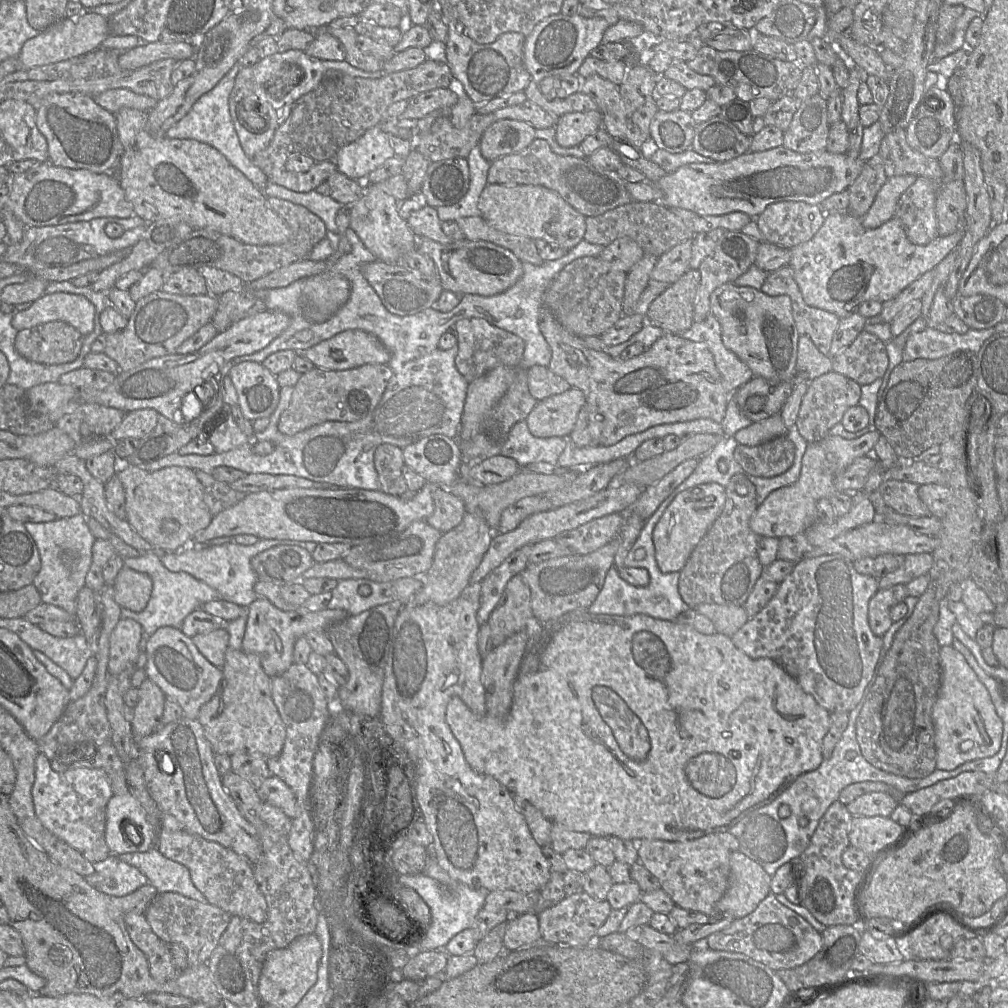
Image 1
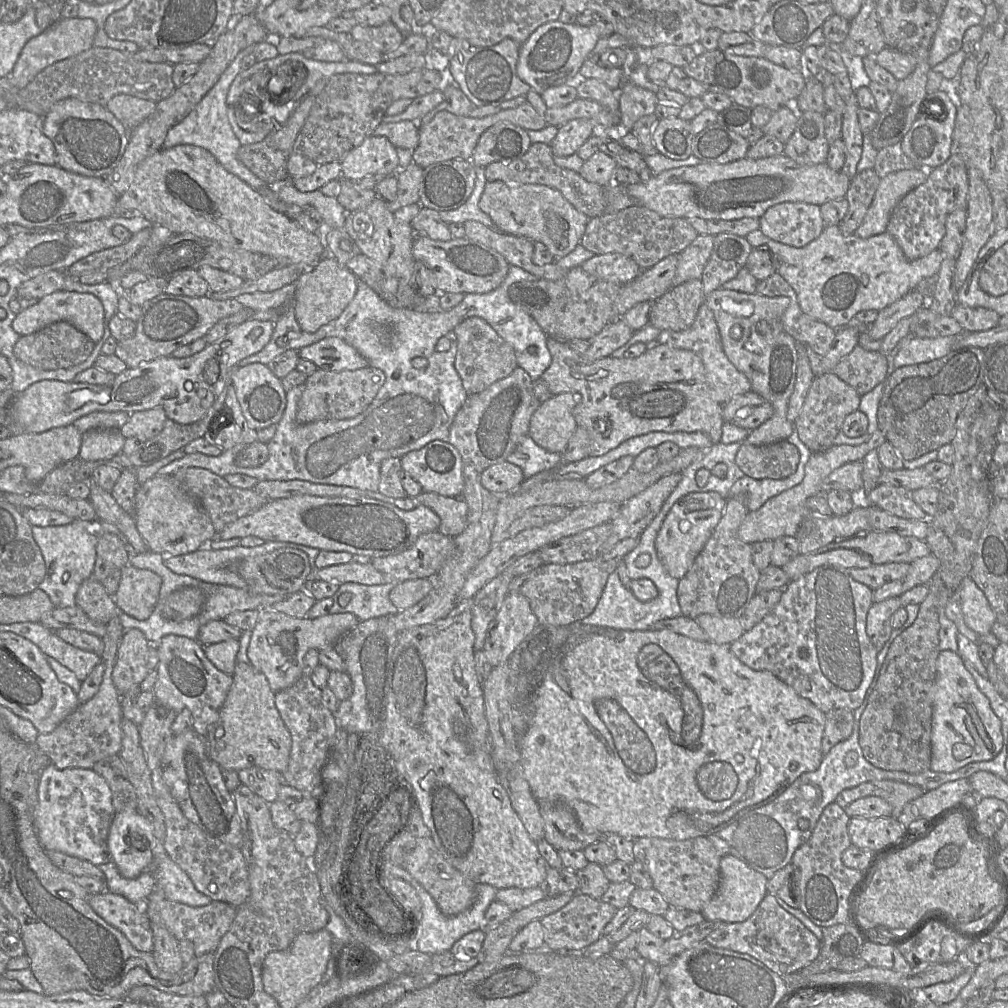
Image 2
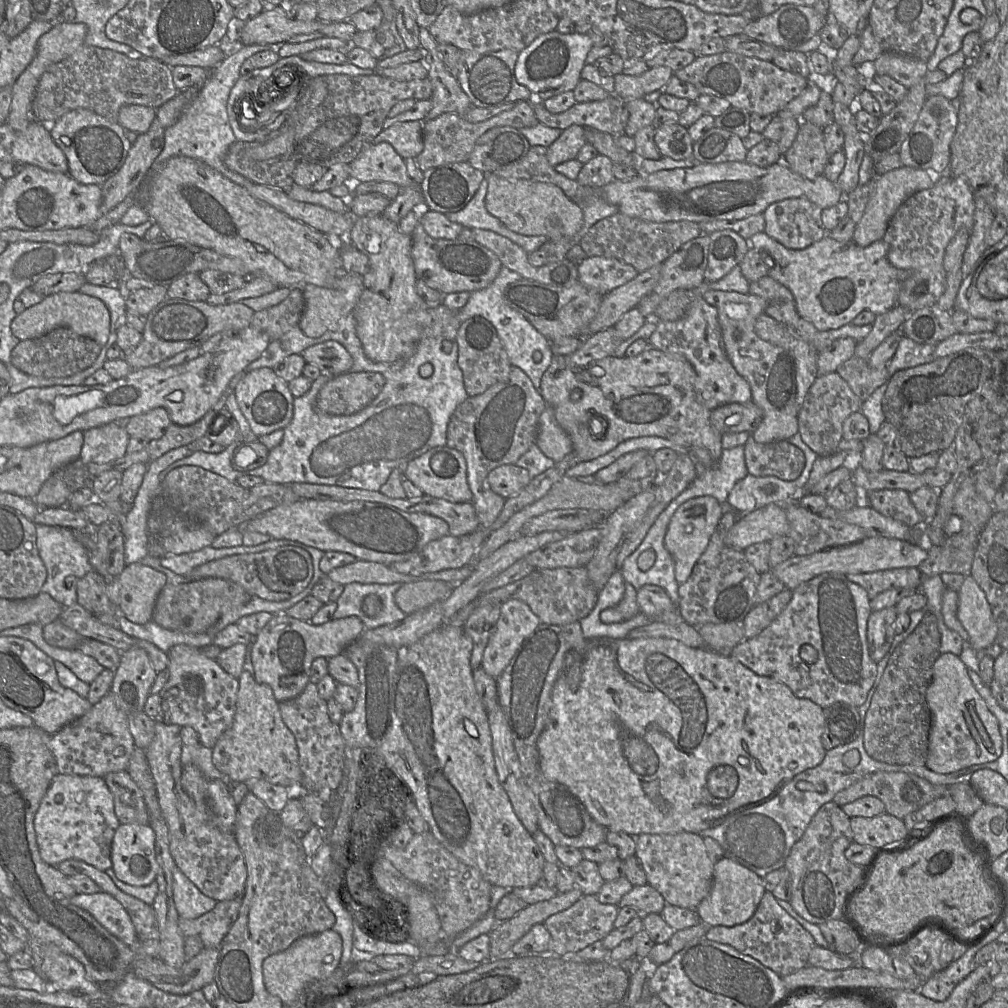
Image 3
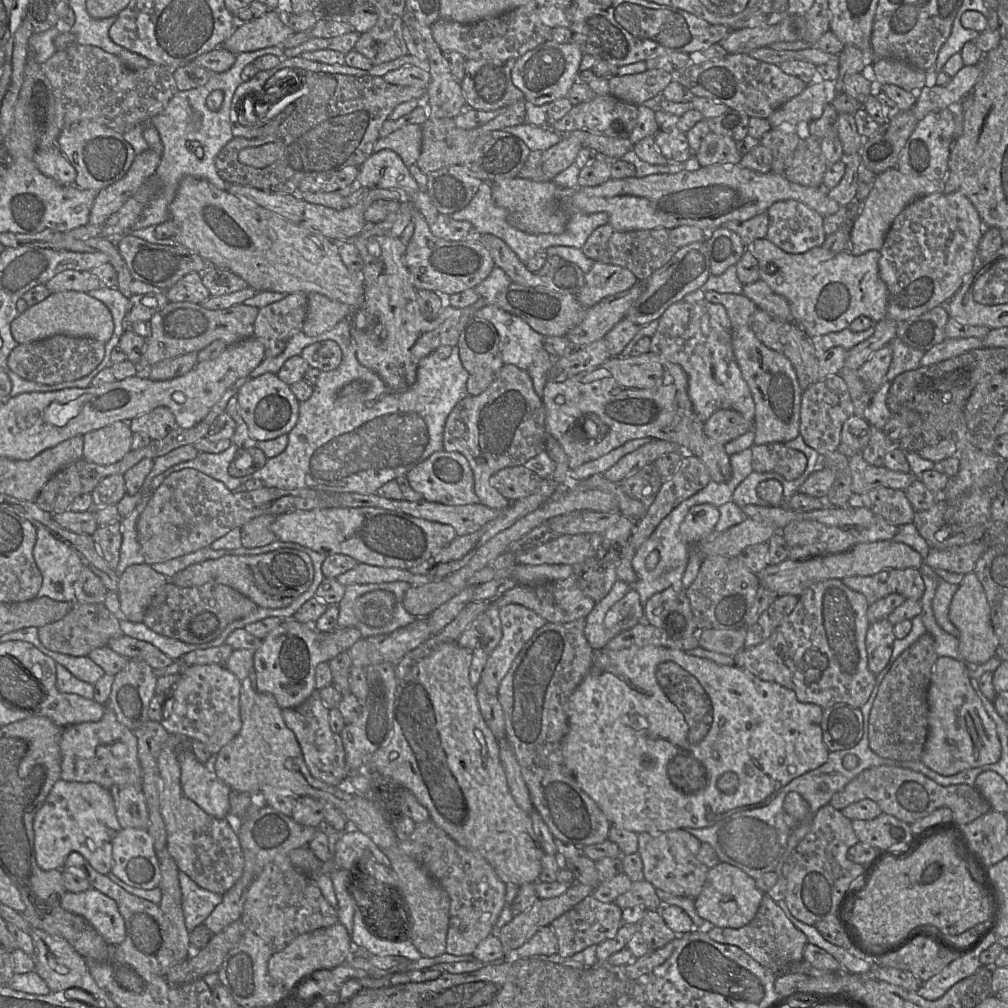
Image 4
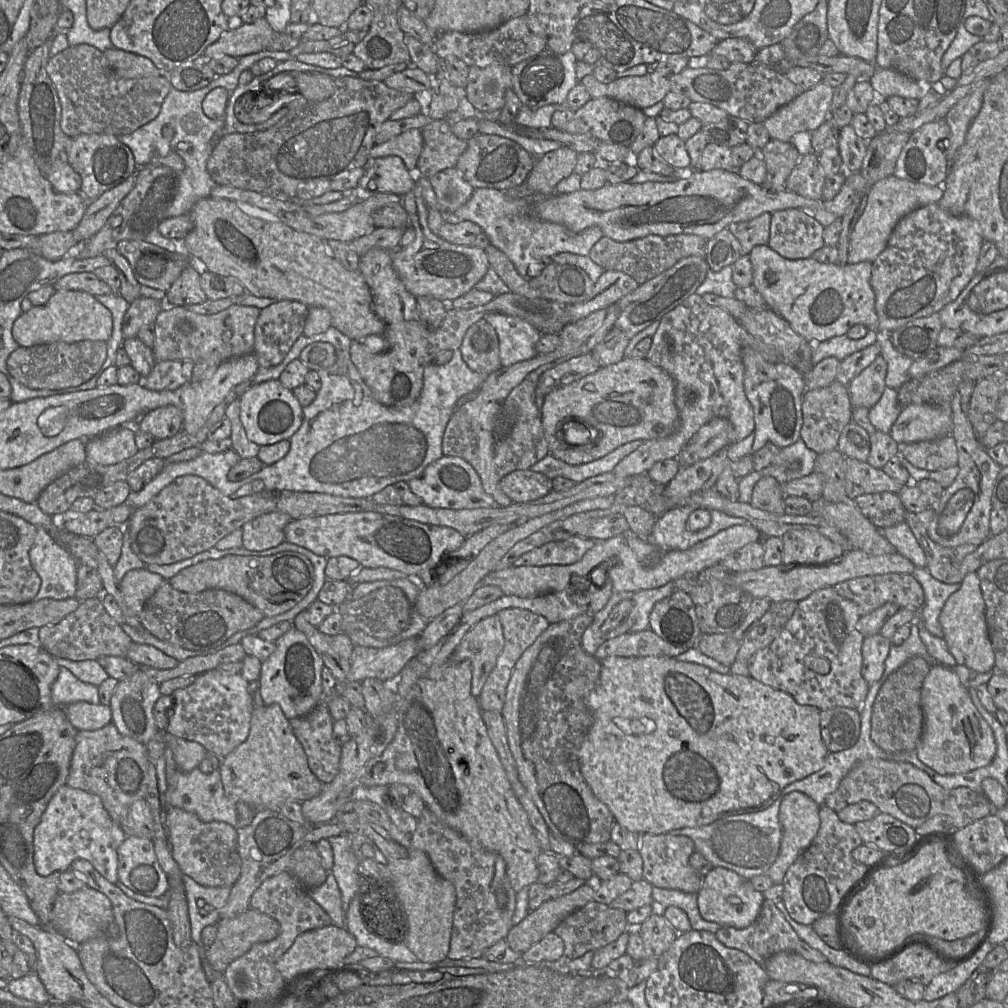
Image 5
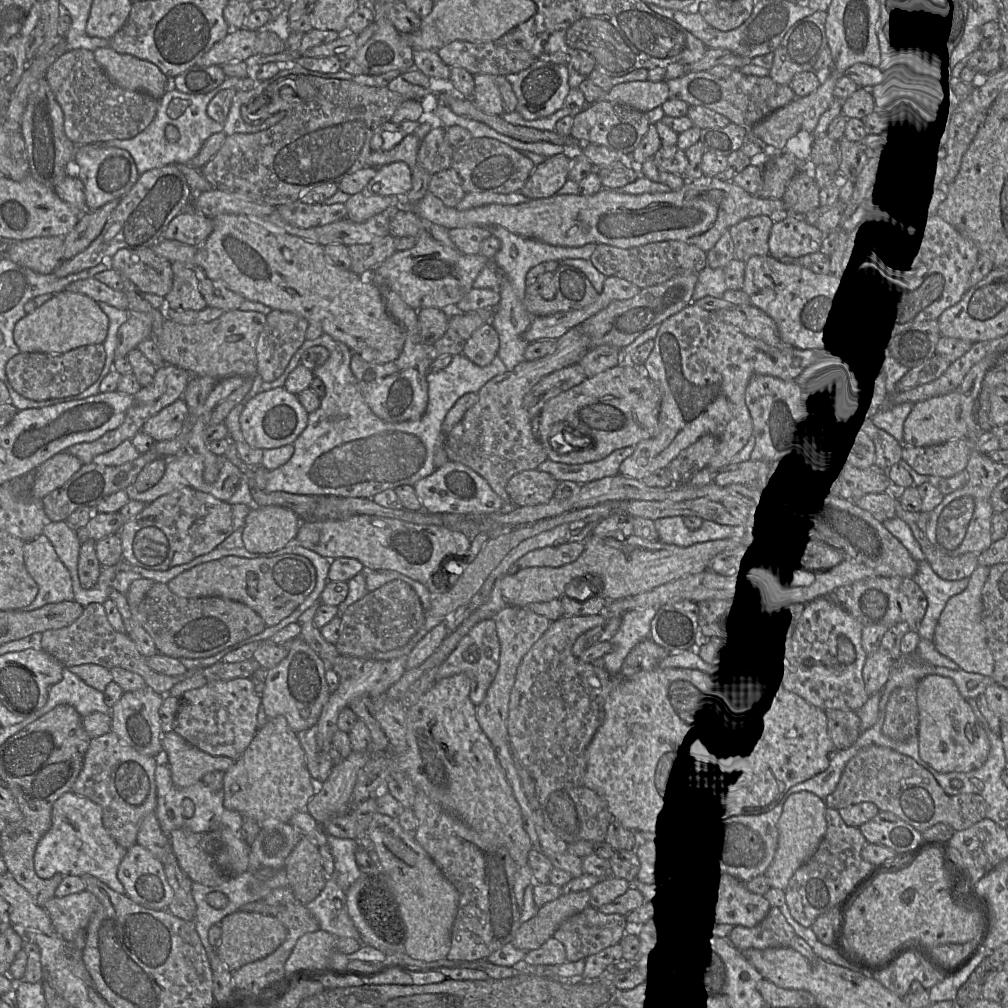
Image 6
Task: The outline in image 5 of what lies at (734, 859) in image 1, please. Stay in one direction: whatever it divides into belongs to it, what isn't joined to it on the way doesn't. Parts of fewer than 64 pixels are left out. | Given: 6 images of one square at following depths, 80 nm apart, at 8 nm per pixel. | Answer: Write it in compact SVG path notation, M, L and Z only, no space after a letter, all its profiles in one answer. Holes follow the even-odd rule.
M713 867L702 879L702 885L697 893L698 908L701 916L721 927L729 926L738 929L747 928L758 917L764 896L754 889L750 880L736 872L723 867Z

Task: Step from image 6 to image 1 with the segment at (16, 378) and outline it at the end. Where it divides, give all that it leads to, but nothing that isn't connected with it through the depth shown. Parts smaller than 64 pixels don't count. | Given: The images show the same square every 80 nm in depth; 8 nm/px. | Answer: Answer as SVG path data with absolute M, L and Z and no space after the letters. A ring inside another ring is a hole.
M51 321L18 331L14 347L27 360L65 364L79 356L84 336L64 321Z

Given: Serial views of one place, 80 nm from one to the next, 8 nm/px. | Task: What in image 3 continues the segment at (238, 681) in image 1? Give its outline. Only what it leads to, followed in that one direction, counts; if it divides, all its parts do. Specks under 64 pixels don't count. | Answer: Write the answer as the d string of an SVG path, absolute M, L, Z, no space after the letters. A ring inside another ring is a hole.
M247 670L238 678L236 712L231 726L219 737L212 748L212 759L216 768L231 780L245 783L249 779L265 779L271 783L292 788L300 788L303 778L299 766L299 753L296 740L291 730L284 723L272 688L267 684L258 683Z

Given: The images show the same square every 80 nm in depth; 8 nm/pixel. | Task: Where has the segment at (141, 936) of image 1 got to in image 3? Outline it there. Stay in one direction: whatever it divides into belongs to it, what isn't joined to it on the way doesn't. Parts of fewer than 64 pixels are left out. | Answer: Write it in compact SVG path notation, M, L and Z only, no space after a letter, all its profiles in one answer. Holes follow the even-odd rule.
M106 892L75 894L71 903L89 912L106 930L126 945L137 948L138 938L122 904Z

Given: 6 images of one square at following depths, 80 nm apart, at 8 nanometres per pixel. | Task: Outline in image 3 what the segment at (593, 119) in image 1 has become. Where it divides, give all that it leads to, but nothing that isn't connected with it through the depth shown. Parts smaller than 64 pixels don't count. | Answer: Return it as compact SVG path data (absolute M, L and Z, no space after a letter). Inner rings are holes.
M571 125L562 130L560 136L548 147L547 159L551 166L577 158L580 149L587 143L586 128Z

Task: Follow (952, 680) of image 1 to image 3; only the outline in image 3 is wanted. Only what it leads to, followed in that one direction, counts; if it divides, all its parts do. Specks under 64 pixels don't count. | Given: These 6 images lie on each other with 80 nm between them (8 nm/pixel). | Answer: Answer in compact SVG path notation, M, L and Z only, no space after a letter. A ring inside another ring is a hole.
M941 654L934 663L931 683L926 691L931 713L925 766L938 774L949 774L972 765L993 762L1002 754L1002 737L997 718L975 689L960 658Z

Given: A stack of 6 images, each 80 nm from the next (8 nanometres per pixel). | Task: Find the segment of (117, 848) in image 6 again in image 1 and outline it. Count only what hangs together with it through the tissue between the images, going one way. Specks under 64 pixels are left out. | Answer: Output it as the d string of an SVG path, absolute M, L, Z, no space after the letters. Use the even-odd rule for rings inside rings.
M44 753L38 755L32 787L37 817L50 832L78 850L91 863L103 861L111 854L105 839L105 827L106 808L113 795L103 770L87 767L56 770Z

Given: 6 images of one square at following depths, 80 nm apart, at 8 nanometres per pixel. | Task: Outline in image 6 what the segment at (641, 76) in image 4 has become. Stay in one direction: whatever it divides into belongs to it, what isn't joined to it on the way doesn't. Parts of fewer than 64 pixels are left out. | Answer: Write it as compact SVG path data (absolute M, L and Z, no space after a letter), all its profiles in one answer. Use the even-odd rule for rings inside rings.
M666 81L619 83L604 95L604 100L625 104L644 113L661 106L667 99L669 99L669 89Z

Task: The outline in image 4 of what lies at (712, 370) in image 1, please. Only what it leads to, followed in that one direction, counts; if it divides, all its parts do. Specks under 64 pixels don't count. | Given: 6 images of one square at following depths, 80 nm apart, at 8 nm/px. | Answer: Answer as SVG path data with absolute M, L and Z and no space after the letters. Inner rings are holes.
M651 351L628 358L611 357L593 367L603 369L607 376L588 382L589 372L576 374L563 382L548 379L542 401L545 406L547 436L555 438L568 457L570 469L596 460L627 441L641 438L664 440L680 446L687 454L700 459L711 479L727 482L732 470L724 446L711 440L704 433L704 422L695 413L688 395L688 377L676 363ZM596 418L601 423L601 435L593 435L588 421Z

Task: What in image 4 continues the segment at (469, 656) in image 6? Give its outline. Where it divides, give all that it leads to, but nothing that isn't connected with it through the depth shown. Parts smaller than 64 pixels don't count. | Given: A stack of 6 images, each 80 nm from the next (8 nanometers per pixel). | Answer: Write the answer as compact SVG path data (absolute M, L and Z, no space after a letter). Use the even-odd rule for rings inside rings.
M493 606L478 615L457 640L461 647L472 650L469 678L476 688L491 652L502 638L500 608Z

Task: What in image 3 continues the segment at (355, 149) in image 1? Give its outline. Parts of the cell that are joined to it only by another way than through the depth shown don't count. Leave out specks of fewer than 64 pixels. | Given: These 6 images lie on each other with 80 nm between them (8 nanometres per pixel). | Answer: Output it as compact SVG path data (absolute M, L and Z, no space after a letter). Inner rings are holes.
M387 142L373 143L349 166L351 186L369 181L392 182L400 188L419 185L407 173L405 160Z

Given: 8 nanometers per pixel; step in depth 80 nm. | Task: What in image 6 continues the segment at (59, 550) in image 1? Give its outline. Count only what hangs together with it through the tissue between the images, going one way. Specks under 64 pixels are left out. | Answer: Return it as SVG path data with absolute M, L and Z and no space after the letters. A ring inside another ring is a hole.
M41 534L23 547L25 567L38 585L34 601L21 611L32 611L47 604L73 601L72 580L50 540Z

